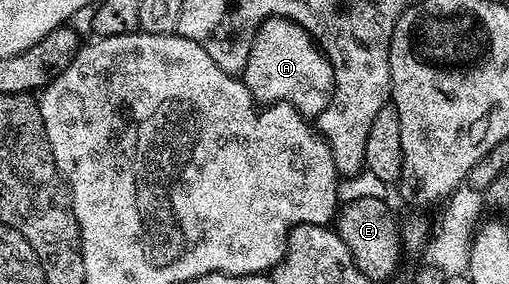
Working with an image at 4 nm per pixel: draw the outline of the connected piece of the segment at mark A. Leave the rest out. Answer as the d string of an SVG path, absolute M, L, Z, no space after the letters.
M271 17L258 28L241 79L258 103L292 105L308 120L325 110L335 85L330 57L320 51L298 21L279 17Z

